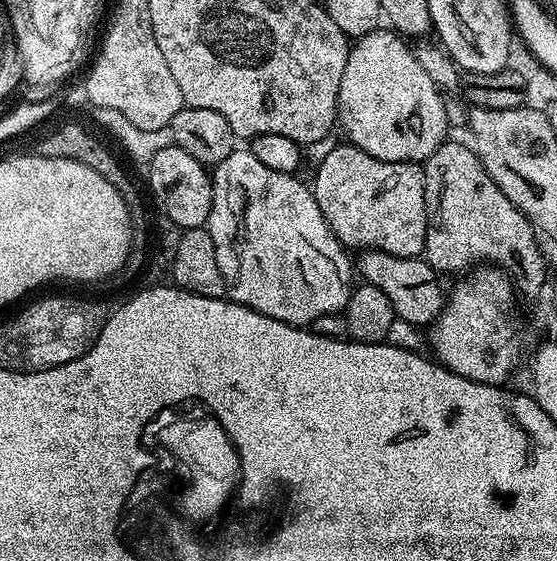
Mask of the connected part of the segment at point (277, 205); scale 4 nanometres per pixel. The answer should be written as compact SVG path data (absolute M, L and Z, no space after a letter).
M246 148L235 149L234 153L228 156L228 160L224 160L219 166L213 167L212 181L214 195L212 196L212 212L210 213L208 229L212 236L212 244L216 244L216 264L220 264L220 272L226 281L226 293L229 301L238 302L241 306L260 312L272 320L280 320L303 328L309 327L320 316L345 311L350 299L350 292L356 285L356 270L352 265L352 258L349 258L351 255L348 253L347 247L343 246L340 239L330 231L330 226L324 220L324 216L316 204L313 189L307 183L305 186L294 174L272 172L272 168L260 164L260 160L256 160L256 156L252 156L249 149Z

